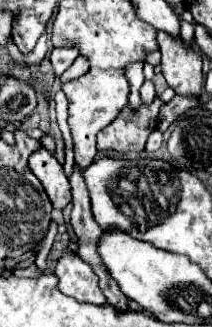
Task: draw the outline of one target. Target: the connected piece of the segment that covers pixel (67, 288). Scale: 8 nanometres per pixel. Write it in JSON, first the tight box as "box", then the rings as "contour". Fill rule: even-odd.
{"box":[55,254,105,304],"contour":[[[67,254],[59,258],[55,274],[59,278],[59,290],[67,296],[77,298],[79,302],[93,302],[103,304],[105,296],[99,290],[97,278],[77,254]]]}

